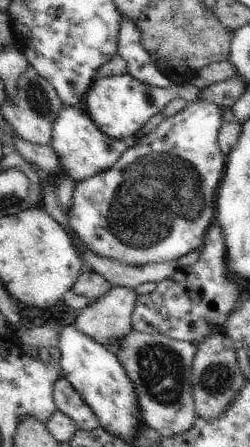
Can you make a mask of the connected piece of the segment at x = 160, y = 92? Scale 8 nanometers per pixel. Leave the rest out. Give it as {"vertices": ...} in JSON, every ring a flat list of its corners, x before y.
{"vertices":[[131,74,96,78,85,94,83,107,93,123,109,137,127,139,133,136,153,115,162,112,167,103,176,97,193,102,199,97,200,89,191,80,185,83,173,83,168,88,155,87,138,79]]}

